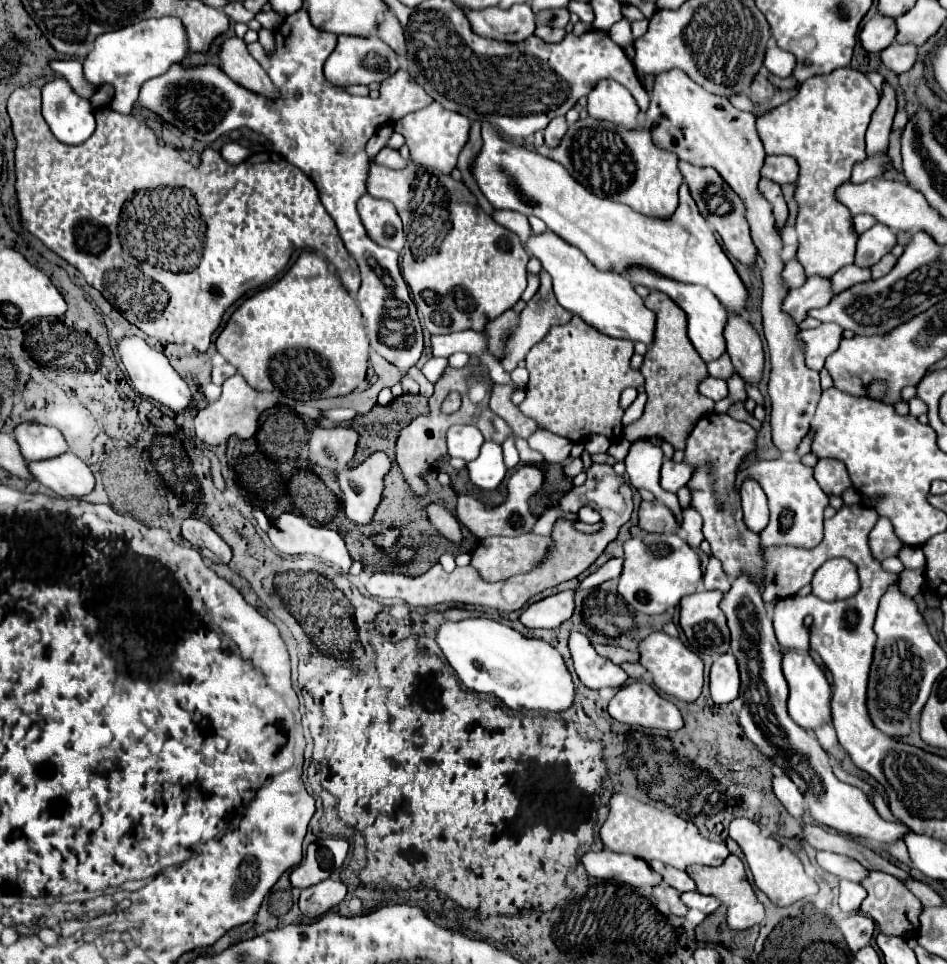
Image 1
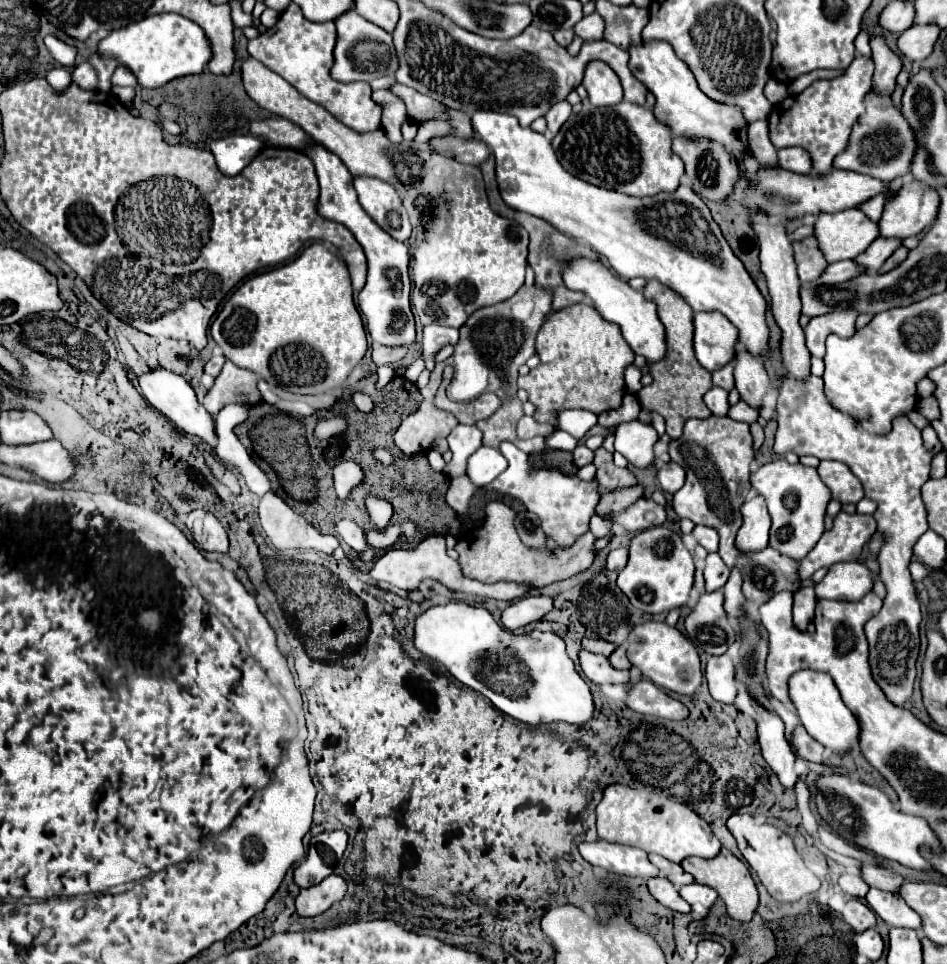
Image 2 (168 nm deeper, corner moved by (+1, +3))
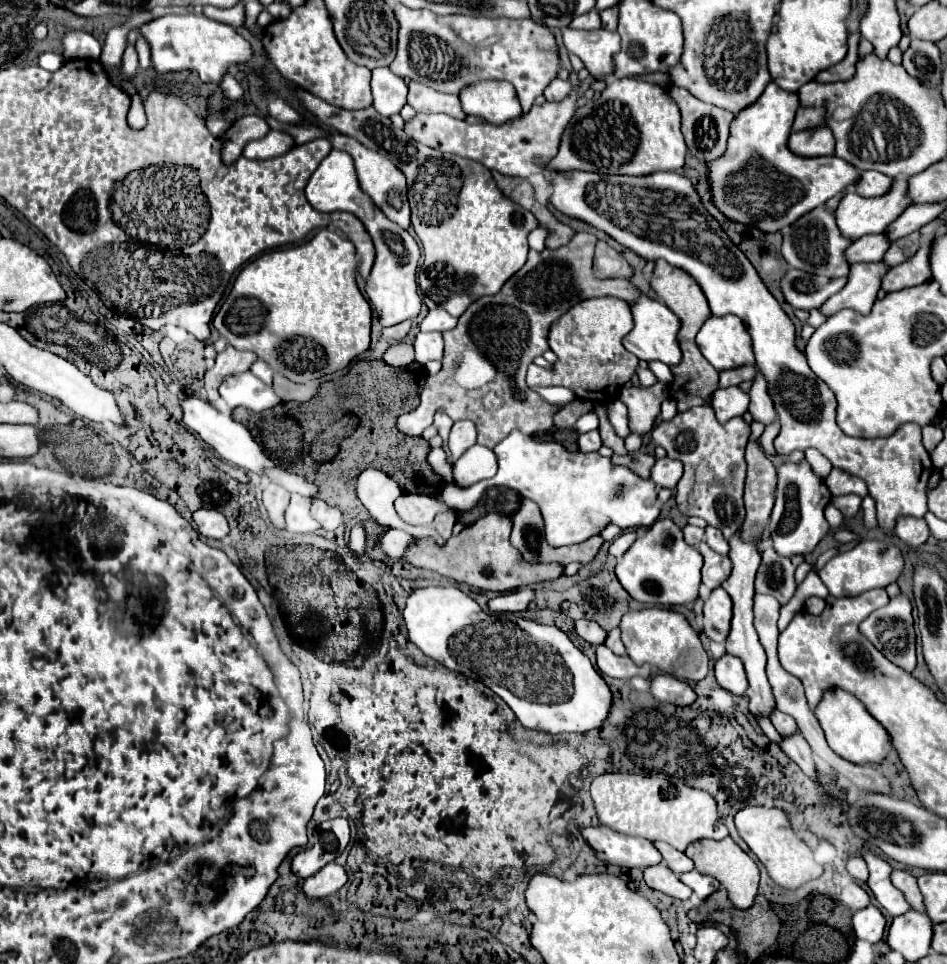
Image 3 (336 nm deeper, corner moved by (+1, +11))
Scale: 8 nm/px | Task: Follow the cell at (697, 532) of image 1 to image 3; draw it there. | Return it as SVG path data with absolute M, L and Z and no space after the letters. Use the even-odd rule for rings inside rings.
M707 526L705 528L705 542L715 550L715 552L719 552L719 554L729 554L729 544L727 544L727 540L721 536L721 532L717 532L717 528L713 528L713 526Z

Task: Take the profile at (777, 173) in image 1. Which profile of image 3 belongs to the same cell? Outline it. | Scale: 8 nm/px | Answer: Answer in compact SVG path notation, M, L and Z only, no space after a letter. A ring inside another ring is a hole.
M813 128L803 132L793 132L789 136L789 150L797 156L815 158L815 156L829 156L833 154L833 134L829 128Z

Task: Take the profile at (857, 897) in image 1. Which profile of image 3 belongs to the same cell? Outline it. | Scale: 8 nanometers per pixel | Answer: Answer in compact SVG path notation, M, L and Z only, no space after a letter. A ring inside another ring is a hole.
M851 858L849 862L847 862L847 872L853 876L853 878L857 878L857 880L861 880L861 882L865 882L867 880L867 864L865 864L865 860L861 860L861 858Z

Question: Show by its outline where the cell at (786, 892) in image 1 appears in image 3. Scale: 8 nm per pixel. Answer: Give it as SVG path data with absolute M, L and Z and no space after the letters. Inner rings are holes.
M753 806L753 808L743 808L735 814L735 826L751 852L759 858L759 862L767 868L767 874L771 876L773 882L777 882L781 888L787 890L797 890L799 886L815 880L821 876L823 868L813 860L813 854L809 846L801 840L795 838L789 820L783 810L779 808L763 808L763 806Z

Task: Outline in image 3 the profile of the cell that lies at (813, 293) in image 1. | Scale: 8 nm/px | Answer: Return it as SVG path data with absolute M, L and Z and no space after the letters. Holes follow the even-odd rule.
M885 234L879 236L863 236L861 240L853 242L845 250L845 260L849 264L857 262L881 262L883 254L889 248L889 240L885 240Z

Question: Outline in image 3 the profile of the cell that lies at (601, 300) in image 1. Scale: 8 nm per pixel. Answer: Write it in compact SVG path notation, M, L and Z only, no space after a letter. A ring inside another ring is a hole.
M643 294L635 302L631 302L629 308L633 314L633 330L629 332L629 338L623 338L623 346L639 360L645 360L645 362L659 360L659 362L665 362L667 366L679 364L681 350L677 348L677 330L679 330L677 316L663 302L647 298Z

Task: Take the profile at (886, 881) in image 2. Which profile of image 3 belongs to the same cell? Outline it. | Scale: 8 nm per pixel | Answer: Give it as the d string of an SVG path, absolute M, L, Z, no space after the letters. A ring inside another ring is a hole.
M893 870L891 872L891 882L893 882L895 888L899 888L907 896L909 904L913 906L913 910L917 910L917 912L925 910L923 900L921 900L921 890L917 886L915 876L911 876L909 872L903 872L903 870Z

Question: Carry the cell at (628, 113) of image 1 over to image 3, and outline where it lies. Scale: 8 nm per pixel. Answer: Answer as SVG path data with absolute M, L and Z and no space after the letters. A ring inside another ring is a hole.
M567 26L561 28L561 40L569 52L577 54L583 60L591 78L607 82L613 76L613 56L619 52L617 32L609 32L605 28L573 30Z

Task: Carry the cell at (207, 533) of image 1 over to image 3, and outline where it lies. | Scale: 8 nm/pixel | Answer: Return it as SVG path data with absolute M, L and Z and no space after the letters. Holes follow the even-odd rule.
M199 508L193 512L193 522L197 524L197 530L201 532L201 536L205 536L205 538L223 540L229 534L227 520L219 510Z

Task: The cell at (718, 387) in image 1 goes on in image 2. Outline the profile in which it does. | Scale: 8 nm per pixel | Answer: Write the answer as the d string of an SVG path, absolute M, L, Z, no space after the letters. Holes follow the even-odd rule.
M711 388L707 394L705 394L705 404L707 408L717 414L717 416L727 416L729 412L729 400L727 400L729 392L723 390L723 388Z

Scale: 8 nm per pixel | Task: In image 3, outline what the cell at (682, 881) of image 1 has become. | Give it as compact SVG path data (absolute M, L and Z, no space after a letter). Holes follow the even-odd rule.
M655 842L655 848L661 852L665 864L675 872L675 874L683 874L683 872L689 872L693 870L693 862L679 850L675 850L673 846L665 844L665 842Z

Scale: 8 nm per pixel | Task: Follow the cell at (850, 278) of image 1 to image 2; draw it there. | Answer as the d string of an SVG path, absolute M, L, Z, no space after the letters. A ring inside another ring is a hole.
M877 238L861 256L857 256L855 260L867 268L867 272L875 274L881 264L901 246L903 240L897 240L897 238Z

